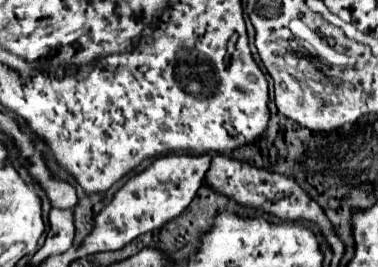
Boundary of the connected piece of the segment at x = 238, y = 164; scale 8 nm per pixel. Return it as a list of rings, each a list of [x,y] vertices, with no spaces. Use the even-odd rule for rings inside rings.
[[[214,155],[212,157],[212,163],[210,163],[210,169],[208,173],[204,175],[204,183],[216,191],[216,193],[222,193],[226,195],[228,199],[236,201],[238,205],[244,205],[244,207],[250,207],[250,209],[262,209],[264,213],[270,213],[282,221],[312,221],[320,227],[324,239],[330,243],[330,247],[334,247],[336,251],[336,237],[332,239],[332,223],[328,221],[328,217],[324,215],[322,207],[310,199],[298,185],[294,179],[290,177],[284,177],[284,175],[278,175],[278,173],[270,173],[270,171],[264,171],[264,169],[256,169],[248,163],[242,163],[242,161],[236,161],[236,159],[230,159],[226,155]]]

